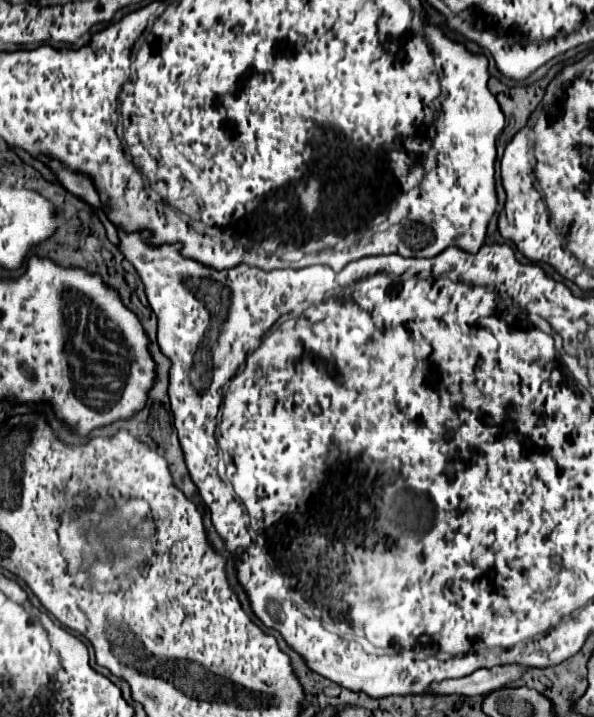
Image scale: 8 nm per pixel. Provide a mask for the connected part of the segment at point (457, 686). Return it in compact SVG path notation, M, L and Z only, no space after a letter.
M508 664L508 666L494 666L490 670L482 668L476 670L470 676L464 678L456 678L456 680L444 680L442 684L432 684L432 688L426 692L430 696L448 696L448 694L460 694L460 696L482 696L488 694L492 690L502 688L504 684L516 680L522 676L522 672L526 672L524 666L516 666L516 664Z

